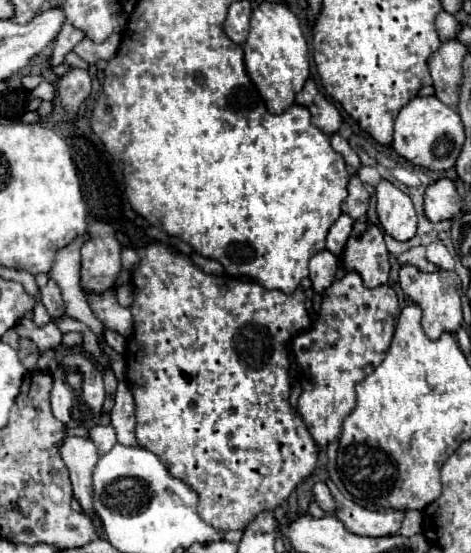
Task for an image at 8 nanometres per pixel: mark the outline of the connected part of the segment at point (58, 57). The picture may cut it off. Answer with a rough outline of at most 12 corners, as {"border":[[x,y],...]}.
{"border":[[65,24],[55,38],[53,66],[85,38],[81,30]]}

